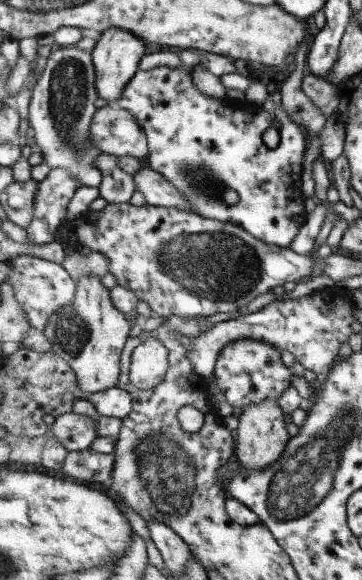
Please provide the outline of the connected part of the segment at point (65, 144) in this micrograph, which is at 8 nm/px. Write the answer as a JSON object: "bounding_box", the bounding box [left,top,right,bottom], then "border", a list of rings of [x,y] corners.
{"bounding_box":[28,47,106,186],"border":[[[56,47],[47,59],[47,67],[43,70],[37,85],[31,90],[31,103],[29,104],[28,122],[35,132],[34,140],[51,169],[64,168],[70,175],[74,175],[80,186],[97,186],[103,181],[103,174],[98,169],[98,158],[106,152],[102,152],[91,141],[91,124],[97,113],[94,102],[99,100],[100,94],[96,89],[96,70],[93,64],[92,54],[82,52],[78,47]]]}

